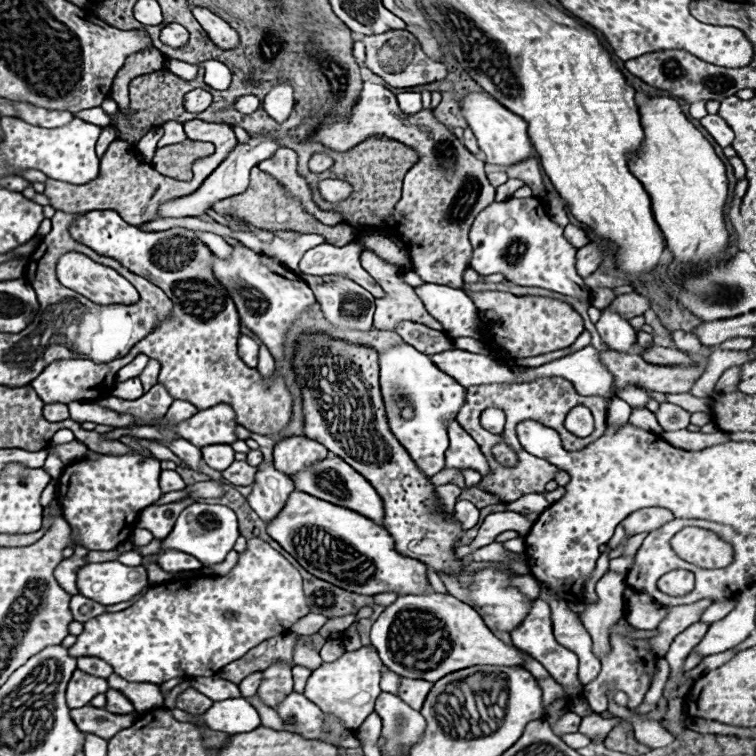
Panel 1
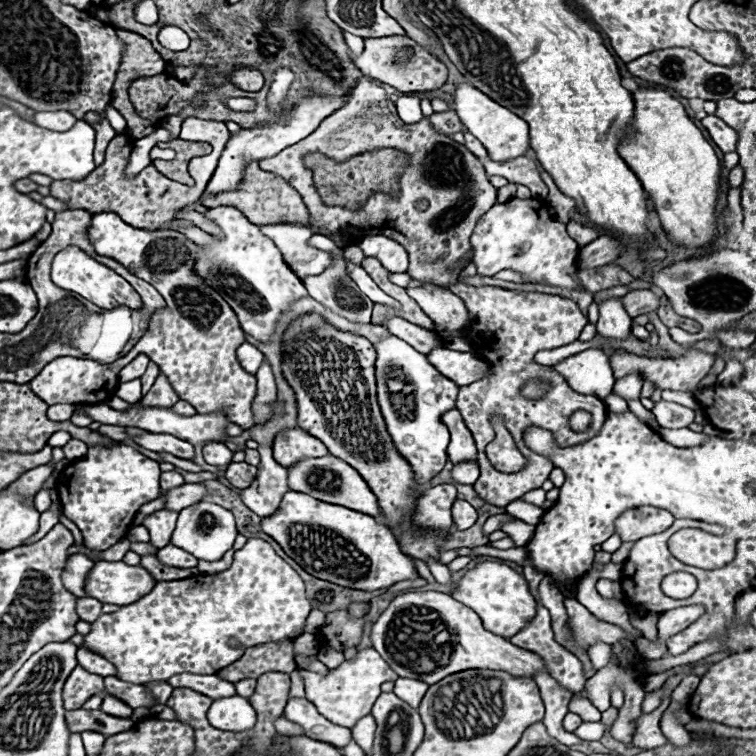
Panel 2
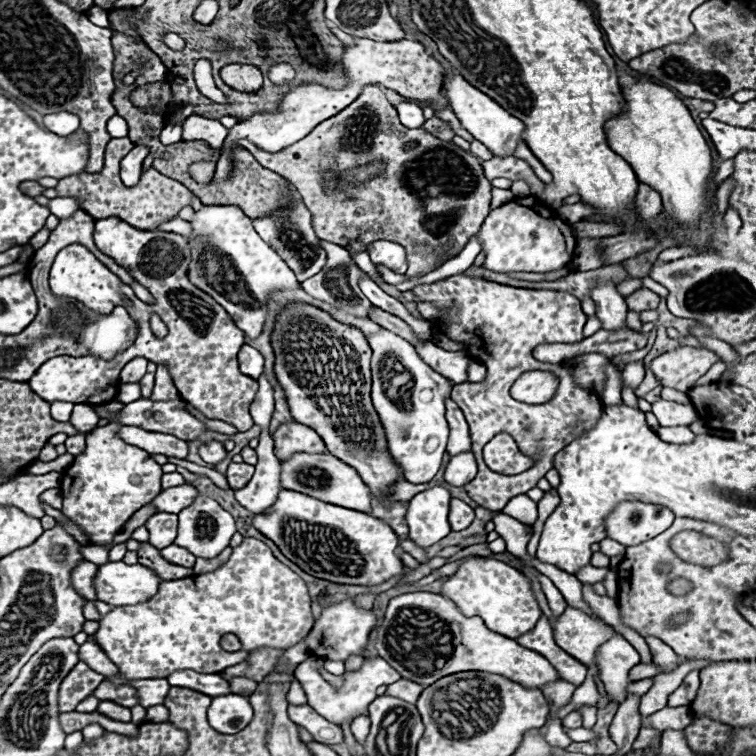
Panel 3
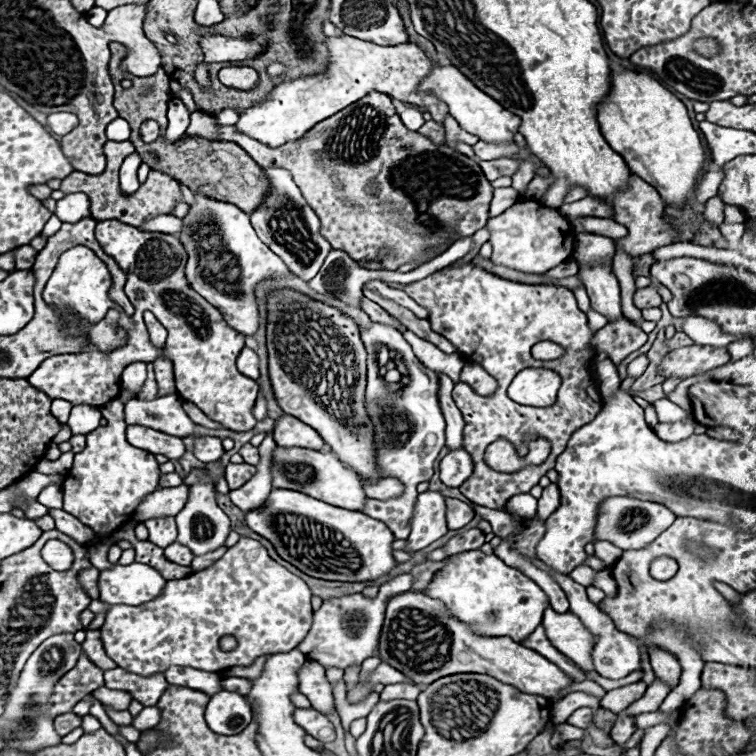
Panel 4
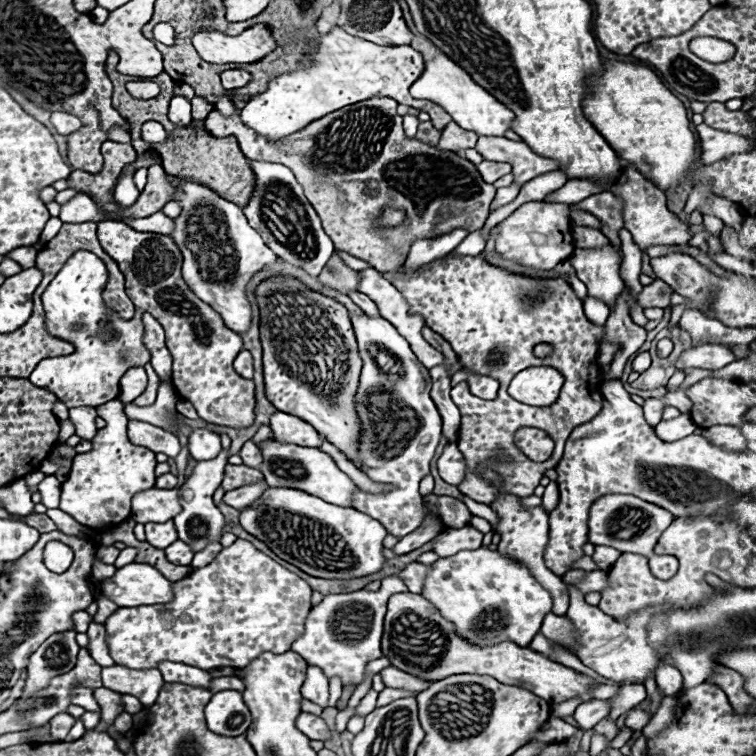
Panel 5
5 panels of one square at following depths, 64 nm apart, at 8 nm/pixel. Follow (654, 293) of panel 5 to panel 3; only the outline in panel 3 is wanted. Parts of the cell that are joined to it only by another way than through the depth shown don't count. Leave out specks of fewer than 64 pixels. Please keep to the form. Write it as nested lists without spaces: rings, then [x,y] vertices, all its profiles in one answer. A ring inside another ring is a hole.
[[[640,288],[640,290],[632,292],[632,294],[626,298],[626,304],[628,304],[628,310],[632,310],[632,312],[656,310],[656,308],[658,308],[658,304],[660,304],[660,296],[658,296],[658,294],[654,294],[652,290]]]

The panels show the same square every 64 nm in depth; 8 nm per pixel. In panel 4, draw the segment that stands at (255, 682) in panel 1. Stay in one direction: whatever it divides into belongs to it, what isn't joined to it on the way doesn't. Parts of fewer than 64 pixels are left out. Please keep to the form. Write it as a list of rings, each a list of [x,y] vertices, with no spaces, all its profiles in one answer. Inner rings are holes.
[[[224,678],[222,688],[224,690],[236,690],[236,692],[246,696],[252,690],[252,682],[248,678]]]

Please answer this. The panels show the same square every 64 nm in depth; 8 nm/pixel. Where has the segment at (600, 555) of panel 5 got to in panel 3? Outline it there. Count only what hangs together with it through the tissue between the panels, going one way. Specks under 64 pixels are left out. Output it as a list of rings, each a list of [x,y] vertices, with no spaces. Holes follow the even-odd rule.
[[[605,538],[599,542],[600,552],[606,554],[608,557],[613,557],[625,550],[625,547],[615,540]]]

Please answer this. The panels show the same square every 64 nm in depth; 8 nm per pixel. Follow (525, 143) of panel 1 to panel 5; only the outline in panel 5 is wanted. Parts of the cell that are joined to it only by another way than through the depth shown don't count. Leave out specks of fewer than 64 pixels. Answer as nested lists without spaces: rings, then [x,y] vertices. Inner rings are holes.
[[[436,52],[432,60],[426,60],[426,68],[422,76],[412,84],[410,94],[414,98],[432,100],[440,104],[458,126],[464,130],[472,130],[478,136],[504,136],[514,122],[512,110],[508,110],[502,102],[498,102],[492,94],[488,94],[482,86],[476,86],[476,82],[460,68],[456,62],[452,62],[444,52]]]

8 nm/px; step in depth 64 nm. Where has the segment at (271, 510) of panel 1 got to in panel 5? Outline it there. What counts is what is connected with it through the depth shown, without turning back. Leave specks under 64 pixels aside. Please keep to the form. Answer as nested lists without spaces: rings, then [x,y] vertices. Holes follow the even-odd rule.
[[[260,480],[260,482],[248,484],[248,486],[236,488],[232,492],[226,492],[224,494],[224,502],[228,506],[232,506],[232,508],[244,510],[244,506],[252,506],[252,502],[256,502],[256,498],[260,498],[260,494],[264,494],[266,488],[268,488],[268,484],[264,480]]]

